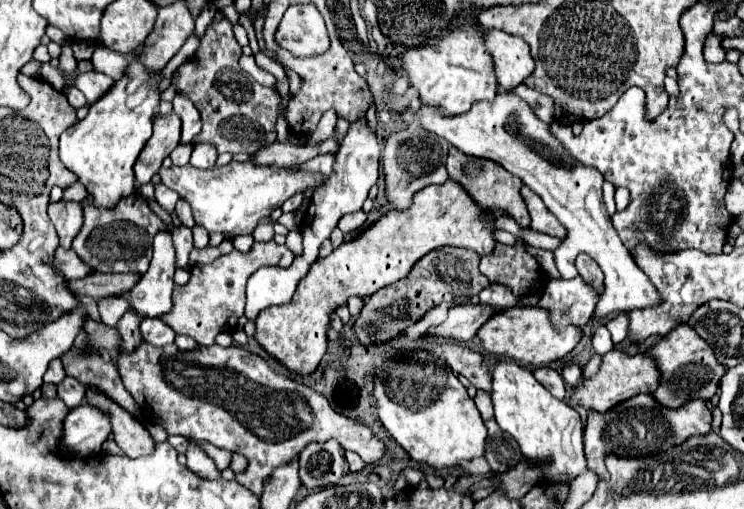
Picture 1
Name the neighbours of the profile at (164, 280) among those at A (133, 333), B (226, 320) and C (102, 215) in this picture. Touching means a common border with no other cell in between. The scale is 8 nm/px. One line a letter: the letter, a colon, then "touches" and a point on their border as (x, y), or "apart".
A: touches (137, 312)
B: touches (171, 301)
C: touches (152, 249)

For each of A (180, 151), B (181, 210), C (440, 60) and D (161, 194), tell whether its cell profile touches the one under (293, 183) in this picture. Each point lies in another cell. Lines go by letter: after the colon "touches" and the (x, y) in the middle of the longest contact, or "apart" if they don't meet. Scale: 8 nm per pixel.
A: touches (180, 165)
B: touches (191, 208)
C: apart
D: touches (171, 189)

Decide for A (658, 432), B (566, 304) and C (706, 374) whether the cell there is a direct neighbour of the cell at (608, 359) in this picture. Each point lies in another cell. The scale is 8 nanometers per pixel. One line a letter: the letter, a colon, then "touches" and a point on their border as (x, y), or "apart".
A: touches (617, 403)
B: apart
C: touches (659, 369)

